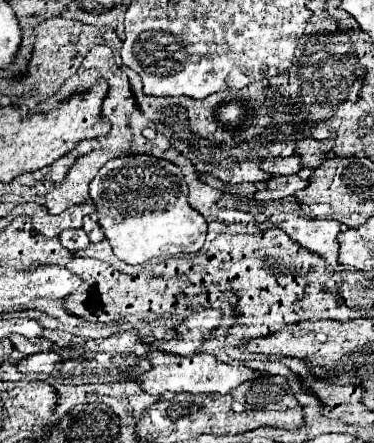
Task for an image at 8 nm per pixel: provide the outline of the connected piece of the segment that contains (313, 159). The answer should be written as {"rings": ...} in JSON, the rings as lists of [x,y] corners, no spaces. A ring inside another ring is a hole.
{"rings":[[[302,138],[298,140],[298,148],[296,154],[302,158],[302,166],[310,166],[310,168],[318,168],[328,152],[334,148],[334,140],[316,140],[316,138]]]}

